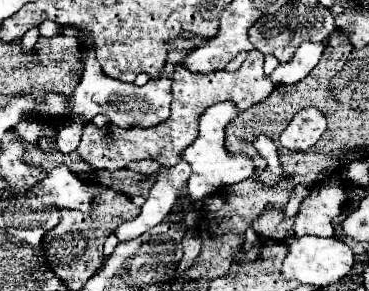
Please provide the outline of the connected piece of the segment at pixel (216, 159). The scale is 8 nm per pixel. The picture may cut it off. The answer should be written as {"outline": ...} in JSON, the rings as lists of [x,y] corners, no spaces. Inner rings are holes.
{"outline":[[[219,103],[213,107],[207,108],[199,119],[199,133],[195,141],[182,153],[182,160],[188,162],[191,166],[189,177],[189,197],[193,201],[199,201],[211,193],[215,193],[223,185],[233,185],[241,183],[255,173],[255,163],[251,161],[249,155],[245,153],[229,153],[225,149],[225,125],[235,119],[239,109],[233,103]]]}

